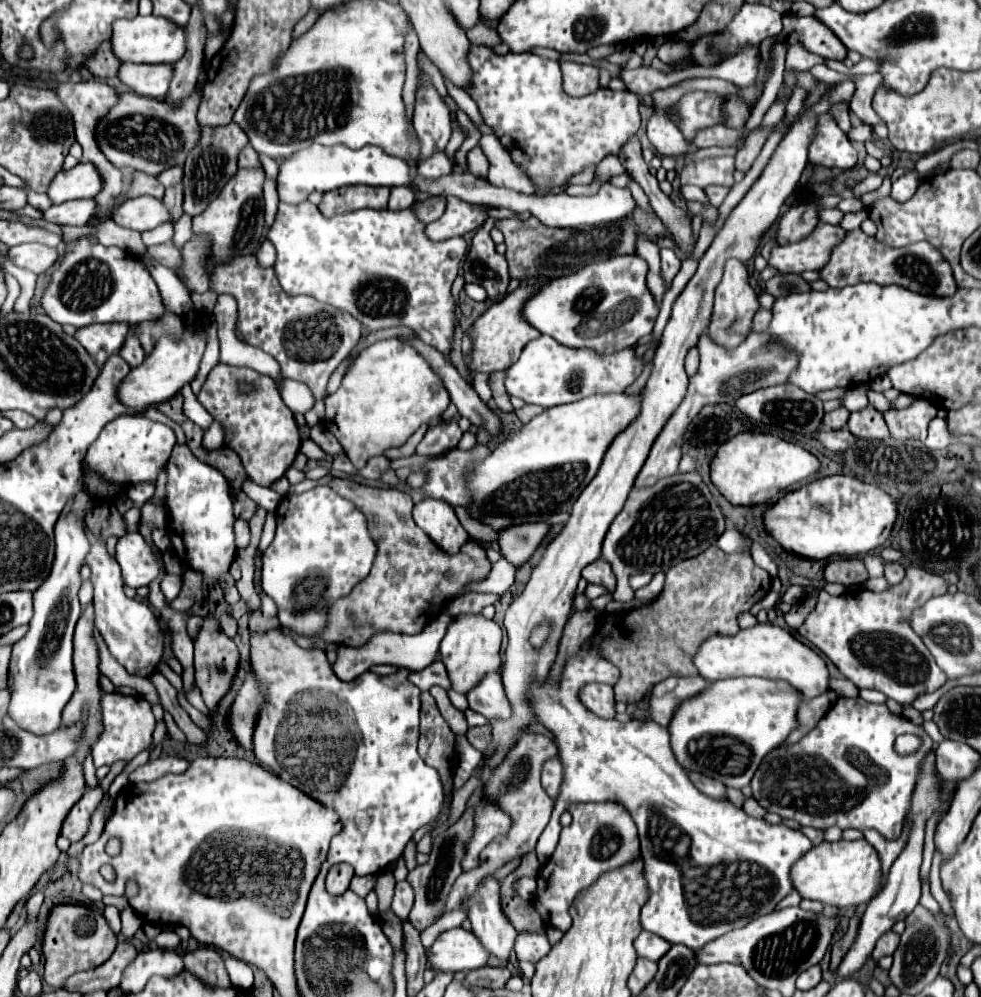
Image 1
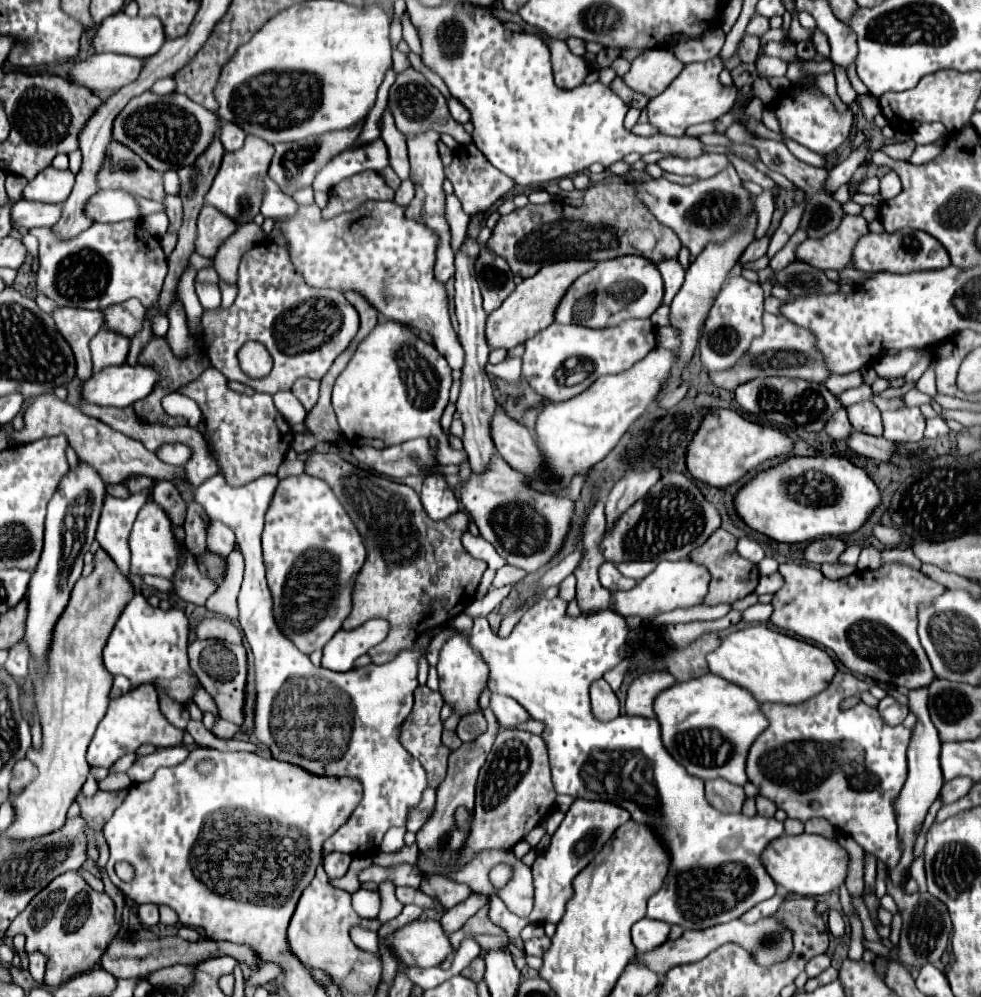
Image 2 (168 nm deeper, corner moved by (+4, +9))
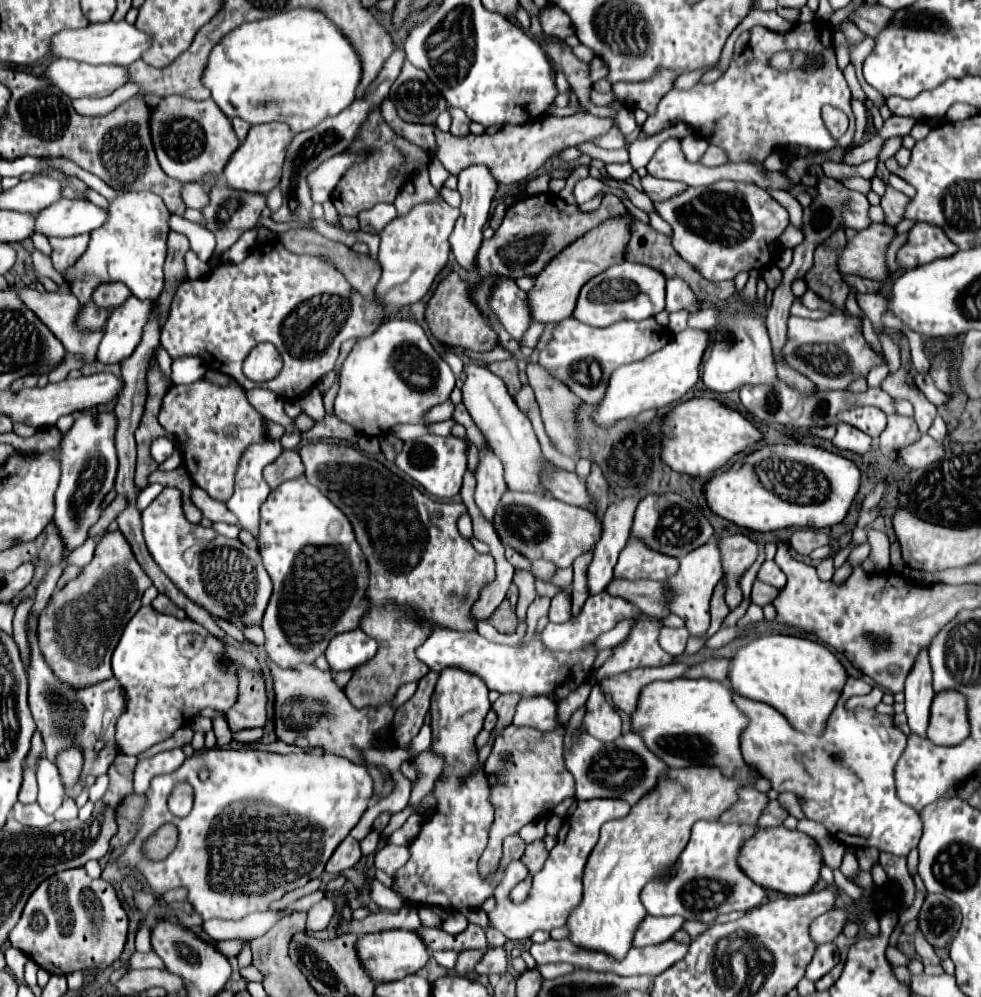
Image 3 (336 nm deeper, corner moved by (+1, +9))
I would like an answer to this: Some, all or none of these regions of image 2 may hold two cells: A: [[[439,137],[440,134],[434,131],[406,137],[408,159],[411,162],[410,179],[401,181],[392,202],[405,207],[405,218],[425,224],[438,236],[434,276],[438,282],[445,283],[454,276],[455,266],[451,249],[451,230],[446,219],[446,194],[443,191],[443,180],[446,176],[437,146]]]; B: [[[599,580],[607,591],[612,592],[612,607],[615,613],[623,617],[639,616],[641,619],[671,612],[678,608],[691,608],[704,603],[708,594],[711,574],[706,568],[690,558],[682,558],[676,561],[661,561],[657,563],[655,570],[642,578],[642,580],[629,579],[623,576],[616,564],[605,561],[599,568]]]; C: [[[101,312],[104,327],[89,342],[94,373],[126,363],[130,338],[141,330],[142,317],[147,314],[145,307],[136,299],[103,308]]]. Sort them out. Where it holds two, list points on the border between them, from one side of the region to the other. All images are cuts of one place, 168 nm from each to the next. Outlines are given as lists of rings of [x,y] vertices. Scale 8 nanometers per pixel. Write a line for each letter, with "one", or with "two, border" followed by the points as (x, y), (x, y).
A: two, border (410, 178), (414, 193), (406, 207)
B: two, border (638, 581), (629, 589), (616, 590), (612, 593)
C: two, border (104, 327), (113, 329), (118, 333), (123, 333), (129, 339)

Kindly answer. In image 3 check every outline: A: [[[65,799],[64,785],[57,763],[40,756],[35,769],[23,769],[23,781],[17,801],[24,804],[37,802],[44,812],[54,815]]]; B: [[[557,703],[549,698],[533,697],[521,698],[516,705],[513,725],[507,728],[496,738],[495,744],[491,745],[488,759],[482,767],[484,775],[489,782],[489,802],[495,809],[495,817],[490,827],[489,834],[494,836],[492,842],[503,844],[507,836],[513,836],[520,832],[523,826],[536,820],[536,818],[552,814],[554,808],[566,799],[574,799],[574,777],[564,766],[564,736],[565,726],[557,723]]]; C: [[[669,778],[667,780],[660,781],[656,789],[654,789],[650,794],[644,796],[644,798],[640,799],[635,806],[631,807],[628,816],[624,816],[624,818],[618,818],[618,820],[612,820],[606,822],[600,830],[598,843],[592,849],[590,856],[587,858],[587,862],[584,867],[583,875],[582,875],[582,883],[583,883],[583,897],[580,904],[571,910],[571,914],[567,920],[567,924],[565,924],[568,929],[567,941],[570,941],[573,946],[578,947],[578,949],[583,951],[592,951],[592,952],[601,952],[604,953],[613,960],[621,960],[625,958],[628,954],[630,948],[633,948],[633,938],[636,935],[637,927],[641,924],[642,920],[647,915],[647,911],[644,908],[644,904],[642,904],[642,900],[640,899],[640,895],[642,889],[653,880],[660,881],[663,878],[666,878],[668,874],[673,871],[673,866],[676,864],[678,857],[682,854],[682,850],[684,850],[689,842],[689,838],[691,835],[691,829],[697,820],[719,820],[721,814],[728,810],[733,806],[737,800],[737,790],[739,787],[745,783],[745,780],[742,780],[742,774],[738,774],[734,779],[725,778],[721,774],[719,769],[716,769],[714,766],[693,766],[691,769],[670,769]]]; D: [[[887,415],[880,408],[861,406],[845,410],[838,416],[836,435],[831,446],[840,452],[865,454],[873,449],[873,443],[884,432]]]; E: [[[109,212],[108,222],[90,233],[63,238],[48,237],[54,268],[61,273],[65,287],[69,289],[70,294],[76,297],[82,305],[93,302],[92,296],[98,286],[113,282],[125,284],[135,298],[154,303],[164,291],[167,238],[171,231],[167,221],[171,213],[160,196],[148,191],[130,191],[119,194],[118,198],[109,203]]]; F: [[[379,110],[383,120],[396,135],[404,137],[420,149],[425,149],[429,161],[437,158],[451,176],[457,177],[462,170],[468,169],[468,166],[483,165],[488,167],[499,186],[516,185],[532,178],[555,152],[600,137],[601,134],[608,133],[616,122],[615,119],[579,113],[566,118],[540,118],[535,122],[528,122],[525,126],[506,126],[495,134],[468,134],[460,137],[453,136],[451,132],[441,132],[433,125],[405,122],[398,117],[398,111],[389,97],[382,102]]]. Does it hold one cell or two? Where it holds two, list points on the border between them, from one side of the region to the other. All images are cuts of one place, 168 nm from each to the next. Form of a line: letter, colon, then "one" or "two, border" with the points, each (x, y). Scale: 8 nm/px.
A: two, border (35, 769), (38, 789), (37, 800)
B: two, border (512, 725), (533, 727), (541, 731), (549, 731), (560, 726)
C: one
D: two, border (838, 421), (843, 421), (864, 431), (874, 440)
E: two, border (89, 233), (87, 246), (84, 251), (60, 272)
F: two, border (435, 126), (434, 134), (437, 157)

